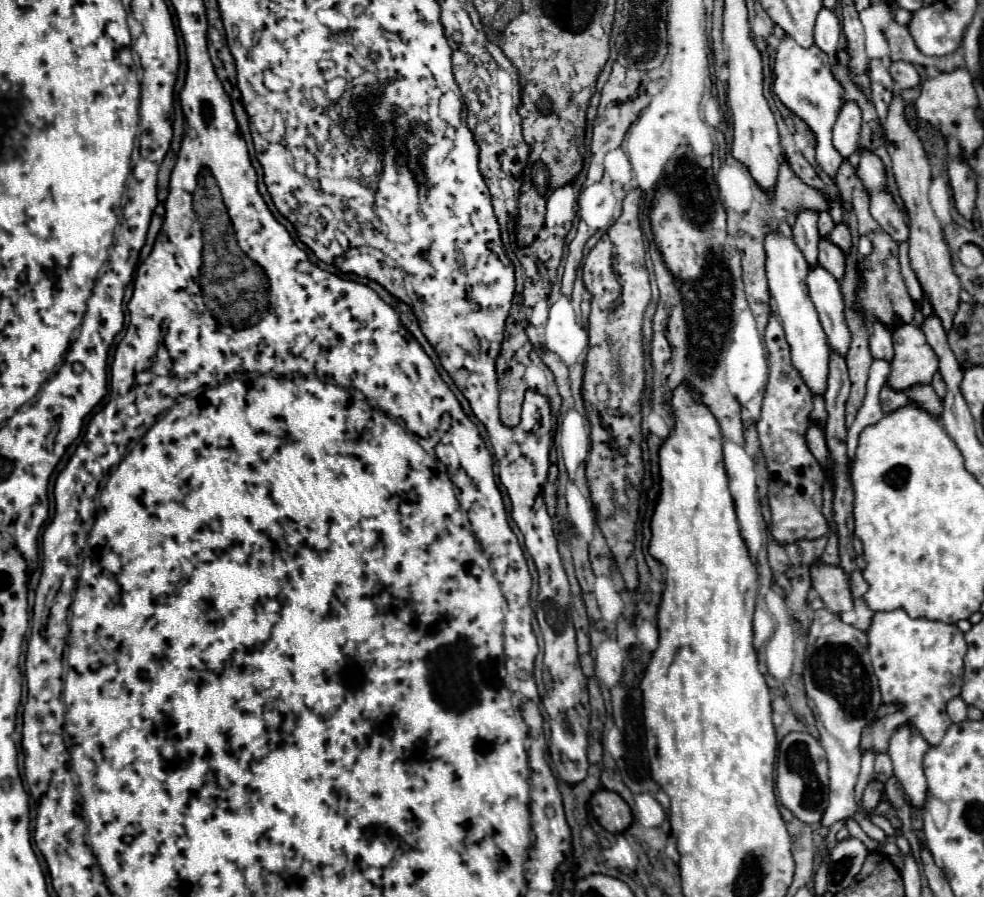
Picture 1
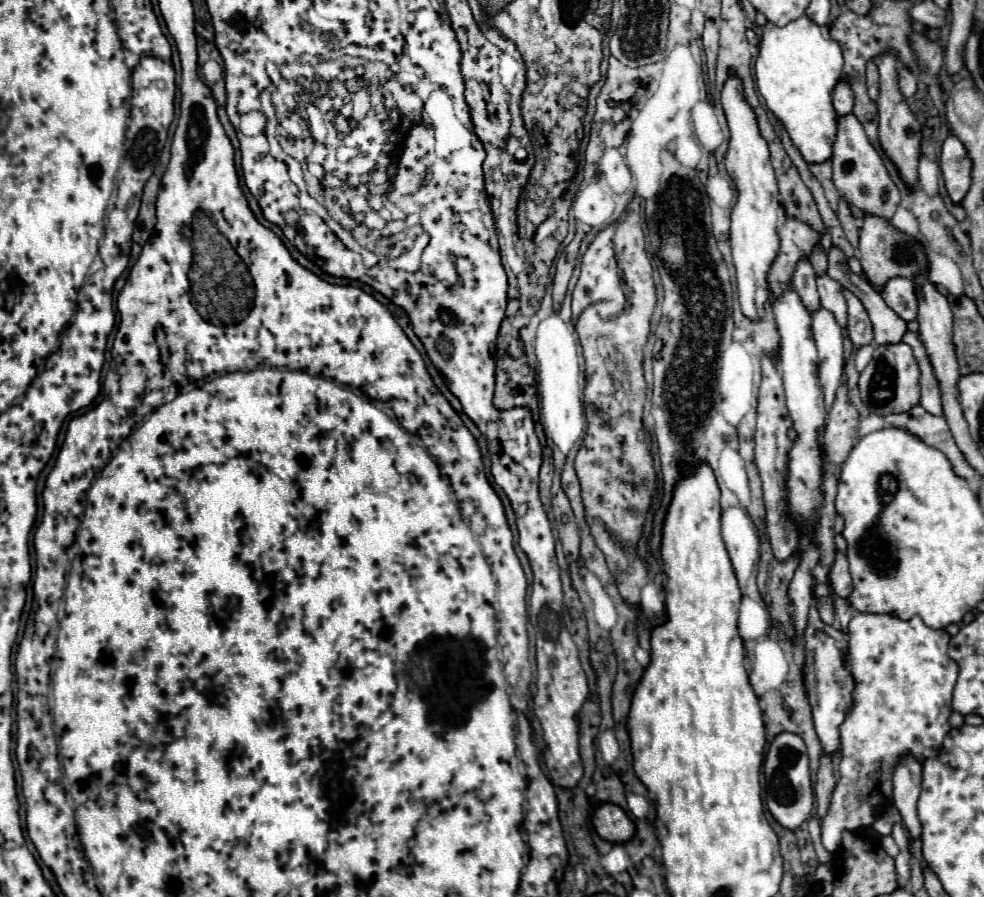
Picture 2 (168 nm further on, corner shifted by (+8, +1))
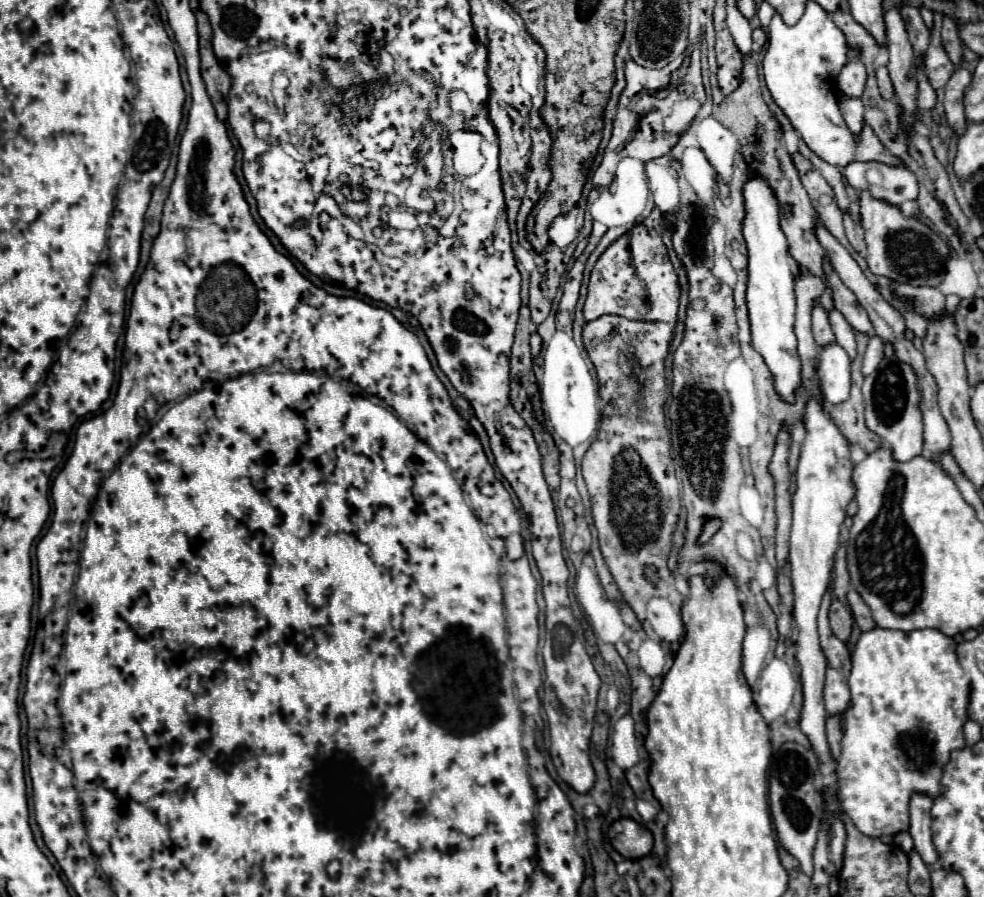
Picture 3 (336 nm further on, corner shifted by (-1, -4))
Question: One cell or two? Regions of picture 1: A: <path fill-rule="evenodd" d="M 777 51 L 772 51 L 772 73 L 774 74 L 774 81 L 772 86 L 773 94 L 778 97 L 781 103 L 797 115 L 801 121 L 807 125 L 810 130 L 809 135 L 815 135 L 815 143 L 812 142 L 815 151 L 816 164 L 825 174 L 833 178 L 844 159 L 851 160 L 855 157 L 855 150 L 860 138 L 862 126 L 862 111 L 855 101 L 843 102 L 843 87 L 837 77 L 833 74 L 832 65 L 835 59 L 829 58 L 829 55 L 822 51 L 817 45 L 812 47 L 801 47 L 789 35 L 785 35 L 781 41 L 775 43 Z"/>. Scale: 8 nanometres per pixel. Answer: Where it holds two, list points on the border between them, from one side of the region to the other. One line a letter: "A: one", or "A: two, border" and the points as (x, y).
A: two, border (844, 102), (839, 109), (831, 131), (832, 145), (844, 158)

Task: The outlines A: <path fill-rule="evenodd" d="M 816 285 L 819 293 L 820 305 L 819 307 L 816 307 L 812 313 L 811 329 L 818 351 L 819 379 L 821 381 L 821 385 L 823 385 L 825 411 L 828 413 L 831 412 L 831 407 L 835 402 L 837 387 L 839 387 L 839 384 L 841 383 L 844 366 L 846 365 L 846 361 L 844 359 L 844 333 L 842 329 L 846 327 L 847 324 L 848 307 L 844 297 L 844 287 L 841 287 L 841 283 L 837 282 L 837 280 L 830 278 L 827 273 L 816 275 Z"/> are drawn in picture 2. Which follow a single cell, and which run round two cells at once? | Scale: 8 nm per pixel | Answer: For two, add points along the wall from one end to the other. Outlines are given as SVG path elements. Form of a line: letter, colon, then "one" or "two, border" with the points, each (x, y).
A: two, border (820, 305), (829, 309), (836, 321), (843, 327)

